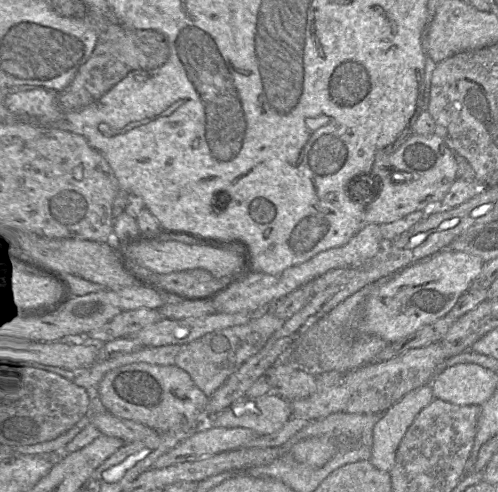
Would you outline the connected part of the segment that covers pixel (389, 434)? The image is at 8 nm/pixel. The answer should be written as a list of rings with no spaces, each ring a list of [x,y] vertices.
[[[424,385],[406,394],[382,414],[373,429],[369,460],[377,469],[391,472],[395,465],[397,449],[406,431],[433,399],[431,385]]]

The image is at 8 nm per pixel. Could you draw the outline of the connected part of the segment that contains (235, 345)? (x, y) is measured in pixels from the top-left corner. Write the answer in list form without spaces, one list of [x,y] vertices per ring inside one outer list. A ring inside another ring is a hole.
[[[269,312],[246,324],[207,333],[181,346],[175,365],[187,372],[195,385],[209,398],[248,358],[264,347],[283,323],[284,321]]]

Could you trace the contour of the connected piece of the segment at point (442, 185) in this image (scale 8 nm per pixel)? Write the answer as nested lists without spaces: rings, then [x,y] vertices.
[[[435,133],[413,134],[391,154],[379,153],[370,172],[374,197],[366,203],[365,224],[391,223],[418,210],[437,208],[457,179],[457,171],[456,154]]]

